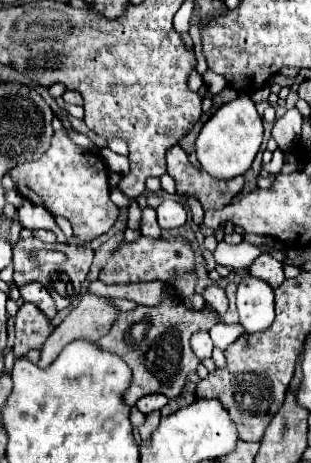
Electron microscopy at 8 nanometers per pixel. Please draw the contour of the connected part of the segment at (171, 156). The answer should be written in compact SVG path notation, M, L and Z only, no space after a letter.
M173 146L167 152L167 174L175 180L179 194L195 196L205 210L223 208L243 192L243 176L231 180L215 180L205 170L195 168L181 146Z

